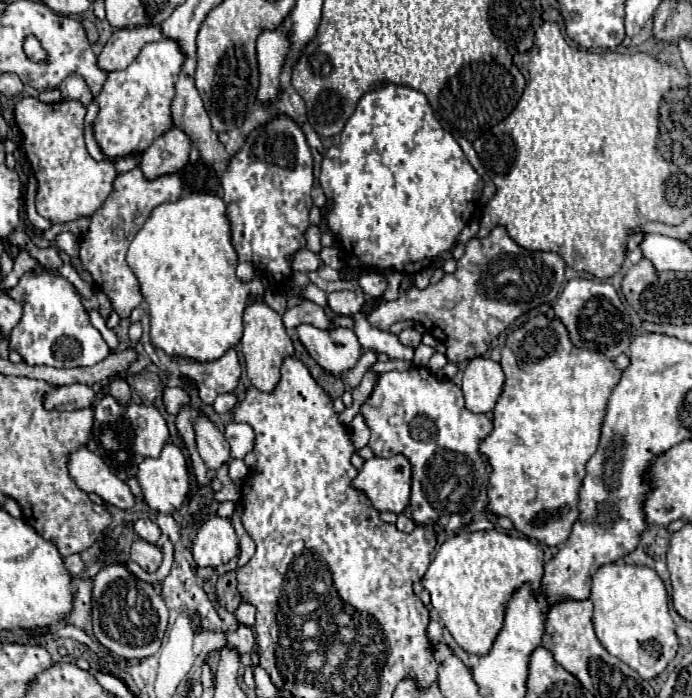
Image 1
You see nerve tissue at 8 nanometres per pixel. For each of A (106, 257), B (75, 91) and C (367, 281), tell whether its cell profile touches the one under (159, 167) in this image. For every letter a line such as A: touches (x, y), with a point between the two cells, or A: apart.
A: touches (156, 176)
B: apart
C: apart

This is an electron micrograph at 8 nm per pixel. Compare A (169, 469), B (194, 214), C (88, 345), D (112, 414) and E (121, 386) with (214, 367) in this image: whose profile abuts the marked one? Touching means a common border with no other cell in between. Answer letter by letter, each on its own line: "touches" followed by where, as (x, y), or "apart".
A: apart
B: touches (200, 360)
C: apart
D: apart
E: apart

